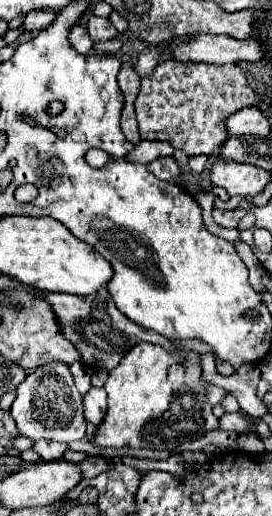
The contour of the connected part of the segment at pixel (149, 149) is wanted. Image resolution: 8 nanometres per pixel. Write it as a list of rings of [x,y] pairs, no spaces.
[[[141,140],[129,154],[127,160],[129,162],[137,162],[137,164],[149,164],[155,158],[161,156],[171,156],[173,148],[167,142],[149,142],[149,140]]]

